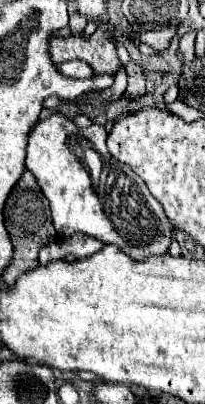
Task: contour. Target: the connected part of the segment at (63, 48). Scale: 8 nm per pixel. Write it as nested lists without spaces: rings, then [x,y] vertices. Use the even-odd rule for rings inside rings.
[[[102,23],[96,33],[92,35],[84,35],[84,33],[72,33],[68,37],[52,37],[48,41],[50,45],[50,59],[52,61],[68,61],[68,59],[82,59],[84,63],[88,63],[92,67],[94,75],[116,75],[118,69],[122,67],[118,55],[116,55],[116,35],[114,35],[116,27],[112,23]]]

